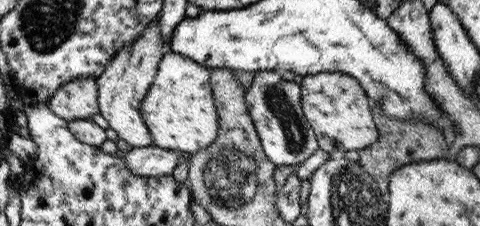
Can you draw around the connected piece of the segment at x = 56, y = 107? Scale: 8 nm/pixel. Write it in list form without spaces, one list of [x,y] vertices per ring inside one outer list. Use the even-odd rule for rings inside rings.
[[[97,77],[80,78],[63,84],[46,102],[56,116],[66,121],[90,119],[99,112]]]

